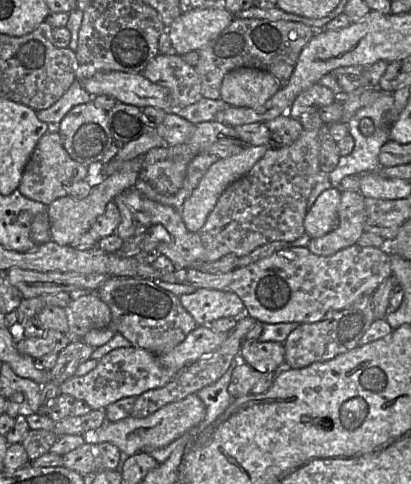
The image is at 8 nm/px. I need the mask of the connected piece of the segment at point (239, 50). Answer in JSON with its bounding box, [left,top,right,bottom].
[194,18,315,99]

